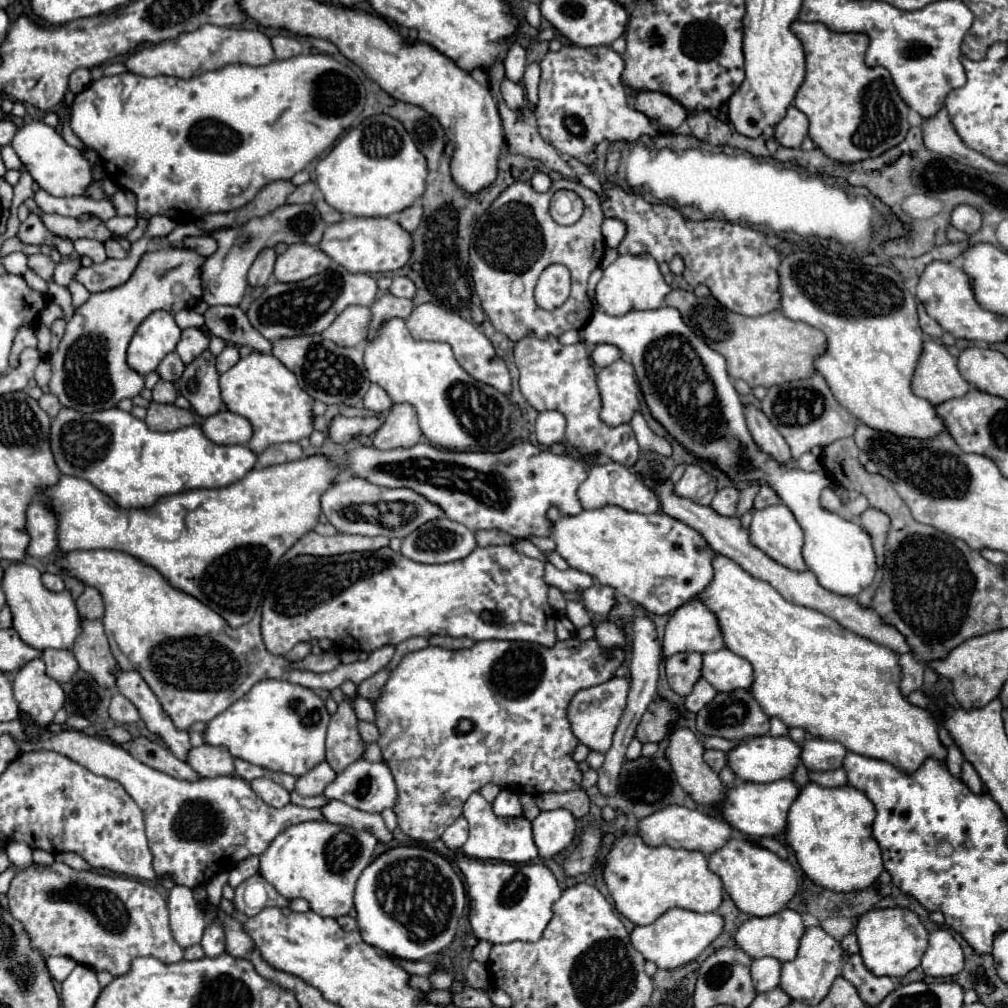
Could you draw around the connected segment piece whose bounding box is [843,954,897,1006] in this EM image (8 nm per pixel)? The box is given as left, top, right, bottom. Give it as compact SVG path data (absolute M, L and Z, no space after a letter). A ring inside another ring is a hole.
M859 954L849 956L849 960L843 966L843 978L849 980L857 988L861 998L865 1002L869 1002L871 1006L877 1006L885 998L885 994L889 994L889 990L897 988L897 982L893 978L887 978L887 976L879 978L879 976L871 974L865 968Z

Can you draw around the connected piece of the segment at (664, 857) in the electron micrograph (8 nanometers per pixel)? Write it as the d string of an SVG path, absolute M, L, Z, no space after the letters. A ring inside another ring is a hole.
M621 834L603 864L603 880L609 888L609 894L615 902L615 908L621 916L629 918L637 926L645 926L655 922L669 908L685 908L693 912L715 912L723 900L723 884L721 878L709 870L707 856L701 852L675 850L671 846L649 846L643 842L639 834Z

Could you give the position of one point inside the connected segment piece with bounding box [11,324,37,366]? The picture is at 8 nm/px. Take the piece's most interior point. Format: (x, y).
(25, 337)

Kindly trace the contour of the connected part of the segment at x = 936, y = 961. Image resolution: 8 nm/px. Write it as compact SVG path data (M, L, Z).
M937 928L929 934L929 948L923 954L921 968L927 976L947 978L963 970L965 956L959 942L949 930Z

